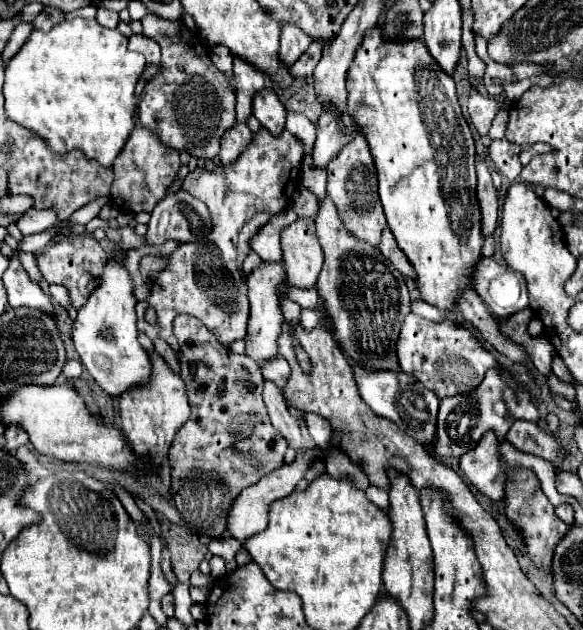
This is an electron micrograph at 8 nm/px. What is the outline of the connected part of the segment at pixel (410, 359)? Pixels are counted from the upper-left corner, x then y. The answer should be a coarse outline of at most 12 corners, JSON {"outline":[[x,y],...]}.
{"outline":[[410,313],[396,355],[438,399],[498,361],[468,329]]}

